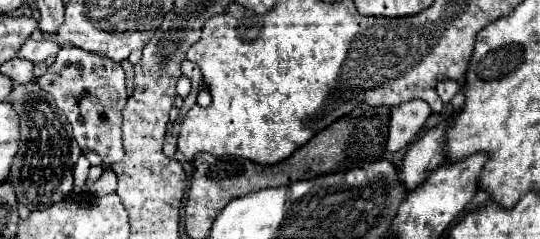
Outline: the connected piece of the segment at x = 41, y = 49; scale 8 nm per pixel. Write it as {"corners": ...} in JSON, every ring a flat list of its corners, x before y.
{"corners":[[27,39,21,45,21,51,17,53,17,57,29,59,33,63,39,63,39,61,45,61,49,55,57,55,57,51,59,51,59,45,53,43,53,41,33,41,33,39]]}

